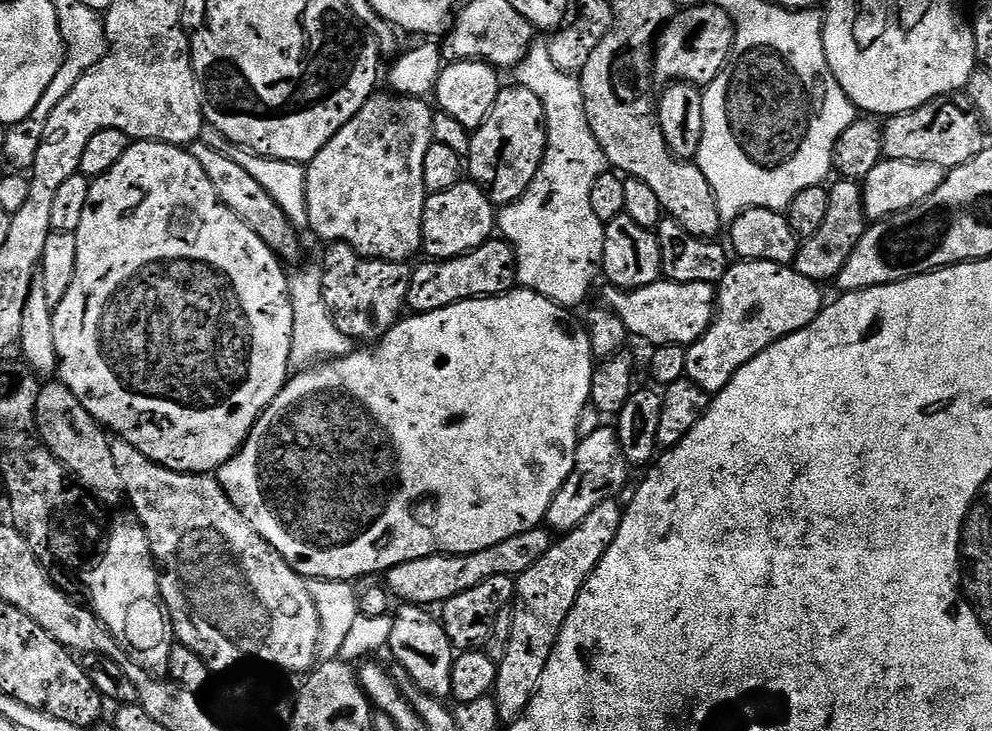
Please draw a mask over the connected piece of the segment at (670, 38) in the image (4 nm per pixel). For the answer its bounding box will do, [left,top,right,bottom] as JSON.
[654,2,736,86]

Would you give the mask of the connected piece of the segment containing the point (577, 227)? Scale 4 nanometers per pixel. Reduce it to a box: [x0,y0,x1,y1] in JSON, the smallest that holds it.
[498,47,609,306]

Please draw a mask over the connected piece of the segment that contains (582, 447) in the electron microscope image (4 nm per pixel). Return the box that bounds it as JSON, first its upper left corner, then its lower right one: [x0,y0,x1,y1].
[546,426,630,534]

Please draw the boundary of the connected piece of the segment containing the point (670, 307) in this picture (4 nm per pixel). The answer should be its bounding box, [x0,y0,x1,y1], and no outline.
[607,278,718,346]

